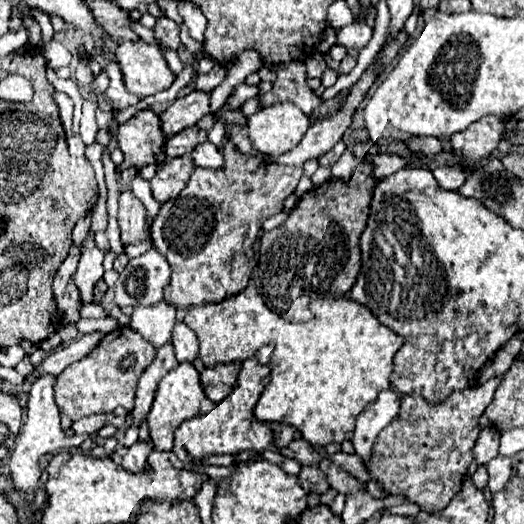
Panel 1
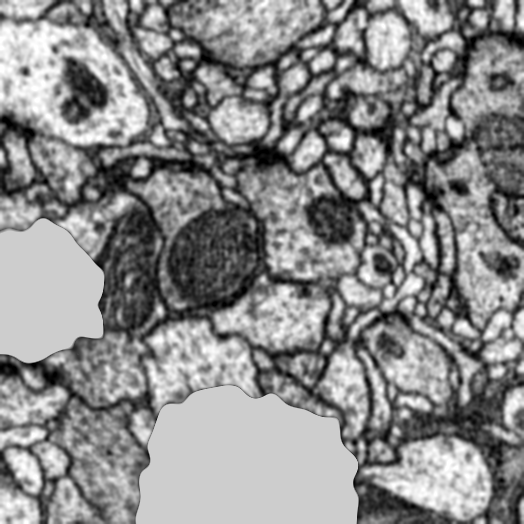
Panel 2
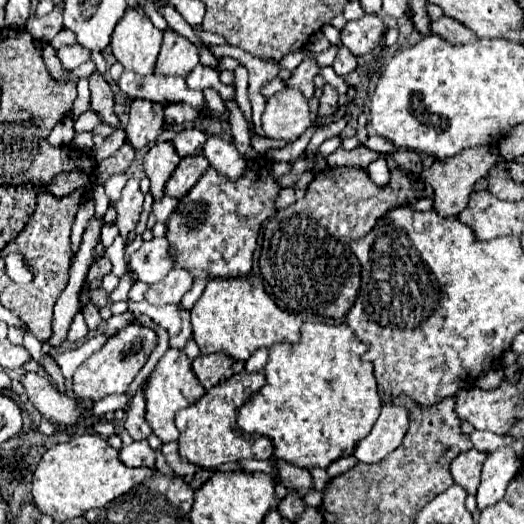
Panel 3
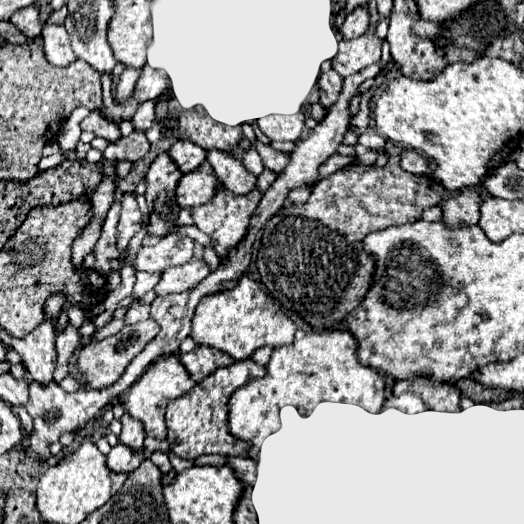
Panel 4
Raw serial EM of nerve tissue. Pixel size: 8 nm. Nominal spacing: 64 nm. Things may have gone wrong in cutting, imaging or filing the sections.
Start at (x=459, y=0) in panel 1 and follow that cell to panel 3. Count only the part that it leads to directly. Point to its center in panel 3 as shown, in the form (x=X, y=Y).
(x=446, y=27)

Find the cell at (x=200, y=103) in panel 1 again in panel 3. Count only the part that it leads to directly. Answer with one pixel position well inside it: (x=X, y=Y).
(x=147, y=119)

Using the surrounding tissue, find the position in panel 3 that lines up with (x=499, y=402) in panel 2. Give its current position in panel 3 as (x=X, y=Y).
(x=25, y=405)

